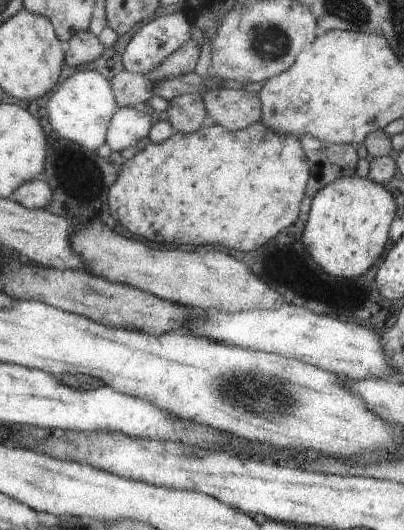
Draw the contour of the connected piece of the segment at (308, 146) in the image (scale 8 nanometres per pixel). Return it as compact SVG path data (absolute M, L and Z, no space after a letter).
M298 138L309 160L310 176L305 190L305 197L313 199L321 188L343 176L357 174L359 157L353 144L327 144L313 138Z

